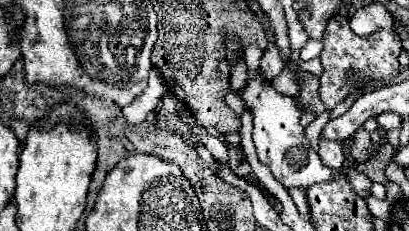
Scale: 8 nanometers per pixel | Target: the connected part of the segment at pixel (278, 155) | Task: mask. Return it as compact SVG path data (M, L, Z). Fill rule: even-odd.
M225 36L225 54L229 58L229 70L231 70L231 76L229 76L229 86L233 92L241 94L247 110L251 112L253 116L253 144L257 148L257 154L259 154L259 160L271 168L273 176L285 186L285 188L291 188L291 186L301 186L301 188L307 188L311 184L317 184L317 182L329 182L333 174L341 172L341 174L347 174L349 176L349 184L351 188L361 196L365 198L369 194L369 188L371 188L371 180L361 174L359 170L353 170L353 168L339 168L339 170L331 170L327 166L323 166L319 154L311 148L307 136L305 136L305 128L299 124L299 118L301 118L301 110L295 106L293 98L291 96L285 96L281 92L277 92L271 84L271 80L267 80L263 76L261 70L249 70L245 60L243 60L243 44L239 42L237 36Z

